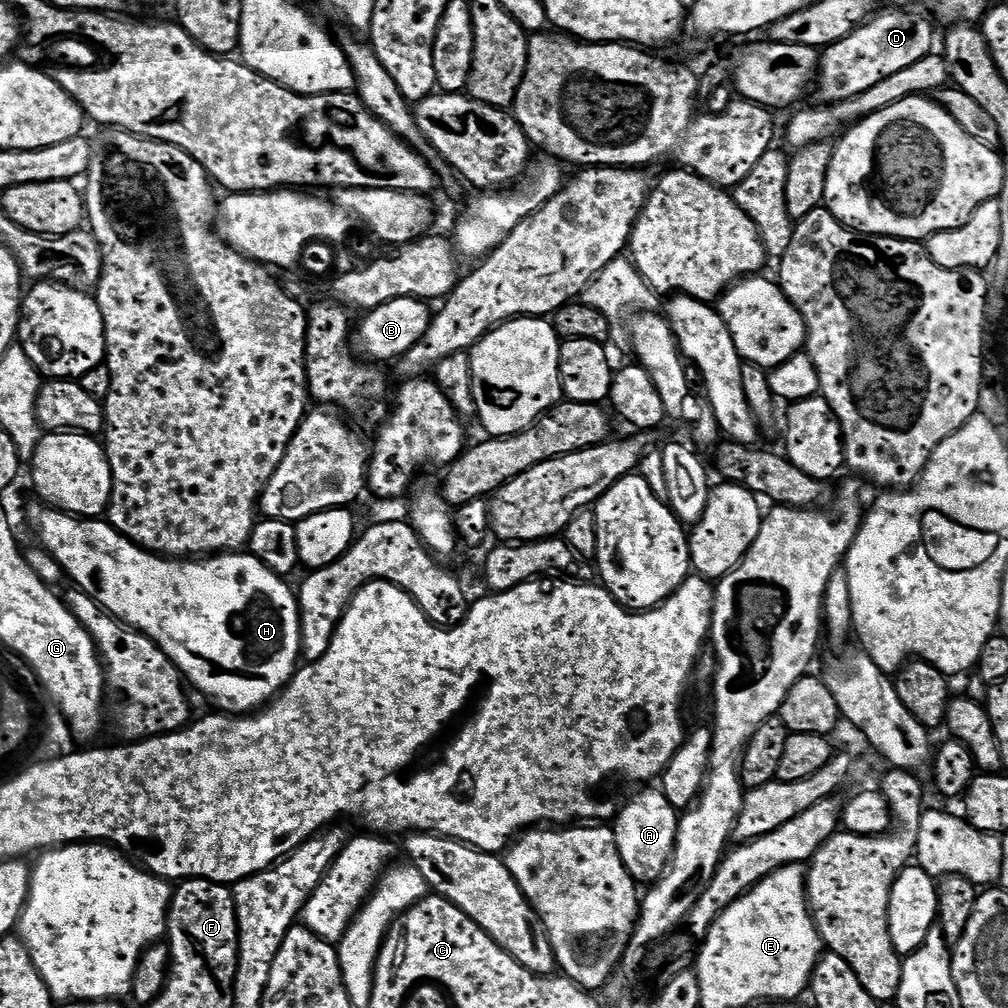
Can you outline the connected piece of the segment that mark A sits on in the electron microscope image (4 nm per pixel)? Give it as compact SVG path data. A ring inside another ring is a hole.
M648 786L637 791L640 793L629 804L627 801L614 817L618 854L626 870L632 875L632 879L637 882L659 880L660 875L666 871L669 862L672 861L672 853L678 848L676 838L680 829L678 809L670 806L670 802L659 787L652 787L656 786Z

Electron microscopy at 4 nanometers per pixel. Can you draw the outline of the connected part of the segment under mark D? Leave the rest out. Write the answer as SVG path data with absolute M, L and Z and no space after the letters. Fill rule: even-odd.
M884 12L875 16L856 28L854 34L842 38L842 42L834 42L820 52L814 96L816 92L821 105L854 98L862 94L862 90L878 86L882 78L890 78L890 74L898 74L898 70L906 70L906 66L914 66L914 62L922 62L922 58L933 55L932 43L936 40L936 32L932 29L933 21L927 15L924 17L920 12Z

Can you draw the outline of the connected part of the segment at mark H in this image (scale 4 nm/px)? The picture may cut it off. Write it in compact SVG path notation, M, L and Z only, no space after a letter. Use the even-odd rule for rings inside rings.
M35 502L28 508L28 516L32 519L34 527L40 531L39 543L44 551L60 563L65 577L73 580L79 591L91 596L96 603L105 608L110 615L115 616L122 624L129 628L146 634L159 646L170 658L170 662L176 664L181 676L193 689L197 688L204 696L209 696L217 704L219 711L224 714L252 714L269 705L283 692L287 684L296 675L298 661L301 659L300 651L300 601L297 593L288 585L289 581L283 576L274 574L274 570L267 568L258 558L247 551L221 552L203 558L169 558L158 556L155 552L147 552L145 548L137 546L133 540L126 538L119 530L112 527L104 518L77 518L58 511L57 508L49 508L43 503Z

